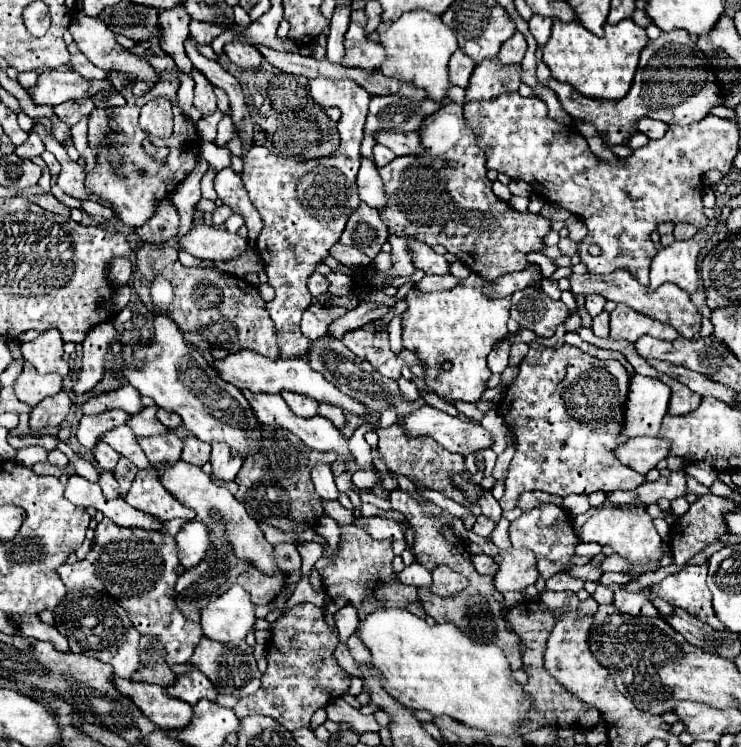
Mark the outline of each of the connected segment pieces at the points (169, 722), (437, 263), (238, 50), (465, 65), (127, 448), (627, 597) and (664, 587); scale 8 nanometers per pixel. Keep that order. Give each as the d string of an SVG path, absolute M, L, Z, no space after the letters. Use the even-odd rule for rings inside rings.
M114 677L114 685L120 689L120 693L130 697L138 709L142 709L142 713L146 713L146 717L150 717L150 721L154 721L154 725L162 731L178 731L192 721L194 707L170 697L158 685L136 683L120 677Z
M414 241L410 245L410 251L412 251L412 259L414 259L414 265L418 269L422 269L424 273L434 273L434 275L448 275L450 273L450 263L446 261L444 255L438 255L432 247L428 247L426 243L422 241Z
M242 41L226 43L224 53L228 55L228 59L232 63L236 63L242 69L260 69L260 65L264 61L262 53L254 45L248 45L248 43L242 43Z
M458 49L458 51L450 57L450 63L448 63L452 85L466 87L466 85L470 83L470 73L474 73L474 65L476 65L476 63Z
M122 425L118 429L112 429L108 433L102 435L102 441L106 441L112 449L116 449L120 455L128 457L138 469L146 469L150 467L150 463L146 461L146 455L142 453L136 435L132 433L132 429L128 425Z
M612 585L614 589L614 607L628 615L646 615L646 617L660 617L656 607L648 599L648 591L642 589L638 593L628 593L620 589L618 585Z
M708 563L686 565L678 573L668 575L664 581L654 585L650 591L654 597L660 597L670 605L698 617L700 621L706 621L712 629L722 631L724 625L714 615L712 595L706 587L706 569Z

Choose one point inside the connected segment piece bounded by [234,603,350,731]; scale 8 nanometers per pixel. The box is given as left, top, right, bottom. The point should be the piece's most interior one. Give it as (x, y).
(302, 675)

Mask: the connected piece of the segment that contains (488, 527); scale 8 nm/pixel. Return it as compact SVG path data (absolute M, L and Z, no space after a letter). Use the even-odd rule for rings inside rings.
M478 515L472 531L474 531L476 535L480 535L480 537L488 537L494 527L496 527L496 523L494 523L492 519L488 519L488 517L484 517L484 515Z

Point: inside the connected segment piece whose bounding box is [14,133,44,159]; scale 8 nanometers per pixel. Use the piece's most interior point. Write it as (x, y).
(32, 147)

